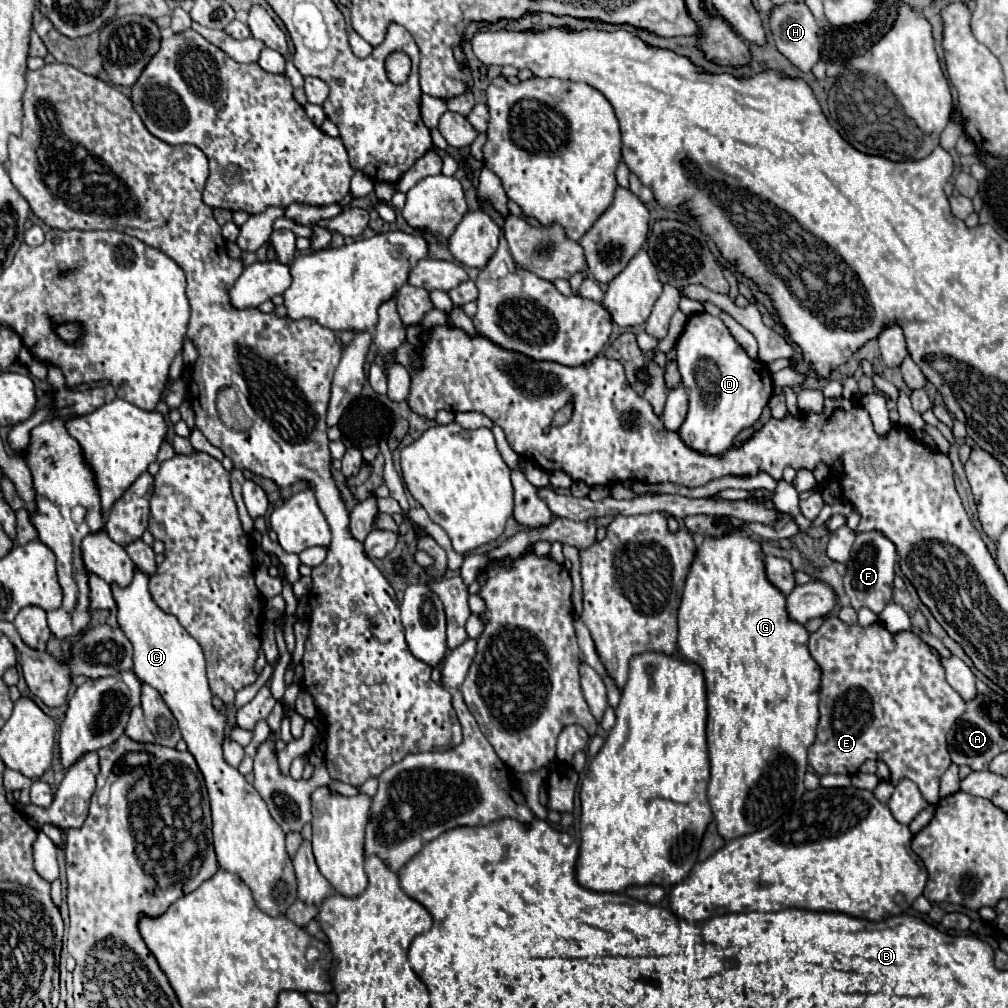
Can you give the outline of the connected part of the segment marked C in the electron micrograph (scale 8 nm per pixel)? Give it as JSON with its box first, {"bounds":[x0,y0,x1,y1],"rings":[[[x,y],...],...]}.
{"bounds":[113,572,297,916],"rings":[[[135,572],[133,582],[127,588],[113,586],[113,598],[117,602],[117,620],[125,636],[131,640],[135,656],[133,672],[137,678],[153,686],[173,716],[177,718],[183,740],[189,752],[197,760],[197,766],[205,778],[211,812],[213,812],[213,846],[217,862],[223,870],[237,874],[253,892],[255,904],[269,916],[281,916],[297,900],[297,880],[291,856],[285,848],[285,832],[271,820],[267,804],[255,786],[249,784],[237,768],[231,768],[223,760],[223,738],[227,728],[227,716],[211,704],[211,690],[205,676],[205,658],[201,646],[187,634],[179,620],[165,614],[149,594],[149,578],[143,572]]]}

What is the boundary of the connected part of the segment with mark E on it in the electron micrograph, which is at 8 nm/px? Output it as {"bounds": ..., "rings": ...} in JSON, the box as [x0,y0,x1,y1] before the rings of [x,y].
{"bounds":[809,616,965,804],"rings":[[[827,616],[823,626],[811,634],[809,652],[821,668],[821,700],[817,738],[809,748],[811,768],[823,774],[853,776],[859,766],[873,758],[881,760],[891,770],[891,782],[909,778],[915,782],[923,798],[931,804],[939,800],[939,780],[951,766],[945,736],[955,720],[965,712],[965,700],[947,684],[941,658],[911,632],[889,632],[881,622],[871,626],[849,626],[837,616]]]}

